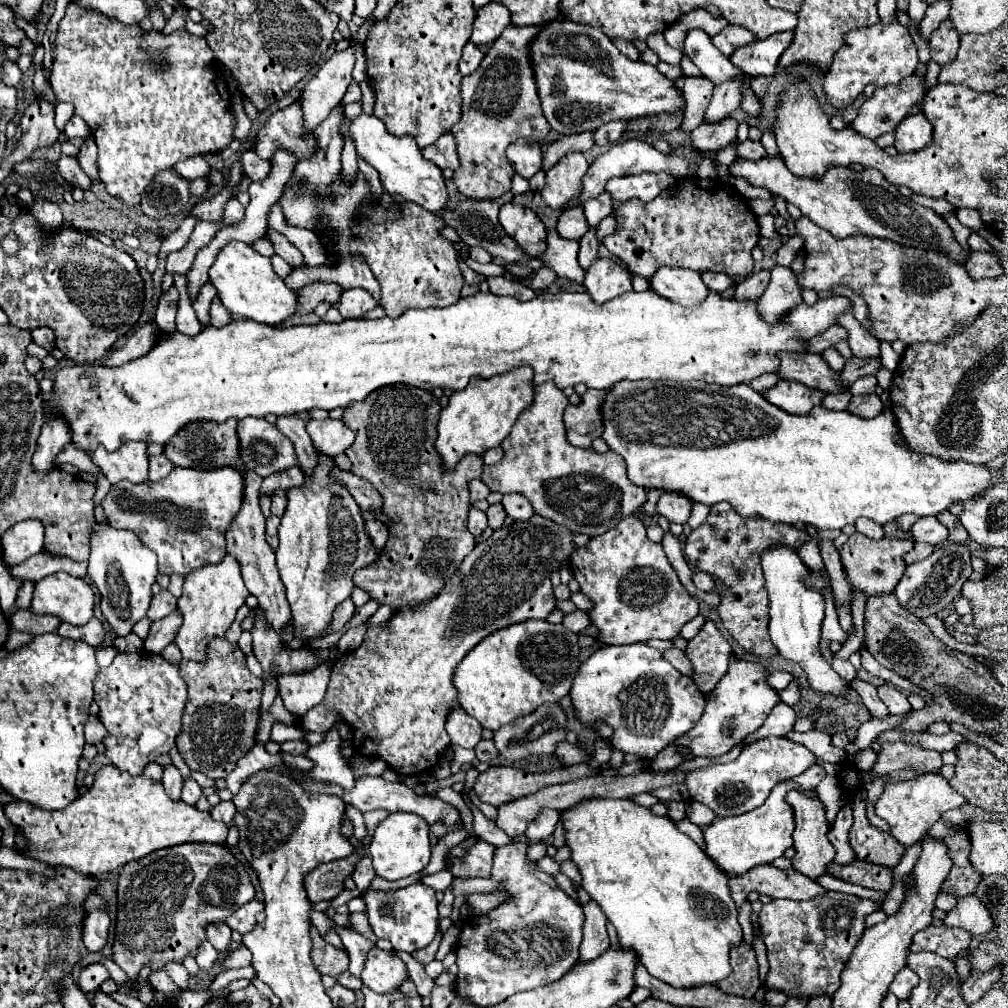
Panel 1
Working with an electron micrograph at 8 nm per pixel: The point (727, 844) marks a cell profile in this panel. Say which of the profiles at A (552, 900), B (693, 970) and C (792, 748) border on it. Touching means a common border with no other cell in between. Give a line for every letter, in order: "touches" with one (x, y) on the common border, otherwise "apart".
A: apart
B: touches (716, 863)
C: touches (756, 806)

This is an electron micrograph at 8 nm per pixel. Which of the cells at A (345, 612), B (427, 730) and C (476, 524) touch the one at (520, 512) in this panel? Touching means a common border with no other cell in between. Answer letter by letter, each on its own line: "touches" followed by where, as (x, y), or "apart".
A: apart
B: touches (525, 519)
C: apart

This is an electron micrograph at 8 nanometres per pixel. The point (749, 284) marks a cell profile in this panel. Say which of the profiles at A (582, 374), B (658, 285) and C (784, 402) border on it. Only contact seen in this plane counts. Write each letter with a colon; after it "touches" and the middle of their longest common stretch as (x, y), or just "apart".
A: touches (744, 298)
B: apart
C: apart

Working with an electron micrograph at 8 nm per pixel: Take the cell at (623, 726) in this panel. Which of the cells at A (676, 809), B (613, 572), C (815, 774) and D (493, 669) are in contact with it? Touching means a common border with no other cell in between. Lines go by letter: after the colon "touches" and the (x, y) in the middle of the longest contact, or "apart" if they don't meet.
A: apart
B: touches (625, 644)
C: apart
D: touches (574, 678)

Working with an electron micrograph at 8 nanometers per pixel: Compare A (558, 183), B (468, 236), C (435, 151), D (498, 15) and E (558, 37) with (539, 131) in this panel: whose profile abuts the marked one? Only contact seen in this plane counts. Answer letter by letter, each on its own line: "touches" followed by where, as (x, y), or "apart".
A: apart
B: touches (479, 199)
C: touches (455, 150)
D: touches (501, 33)
E: touches (535, 81)

